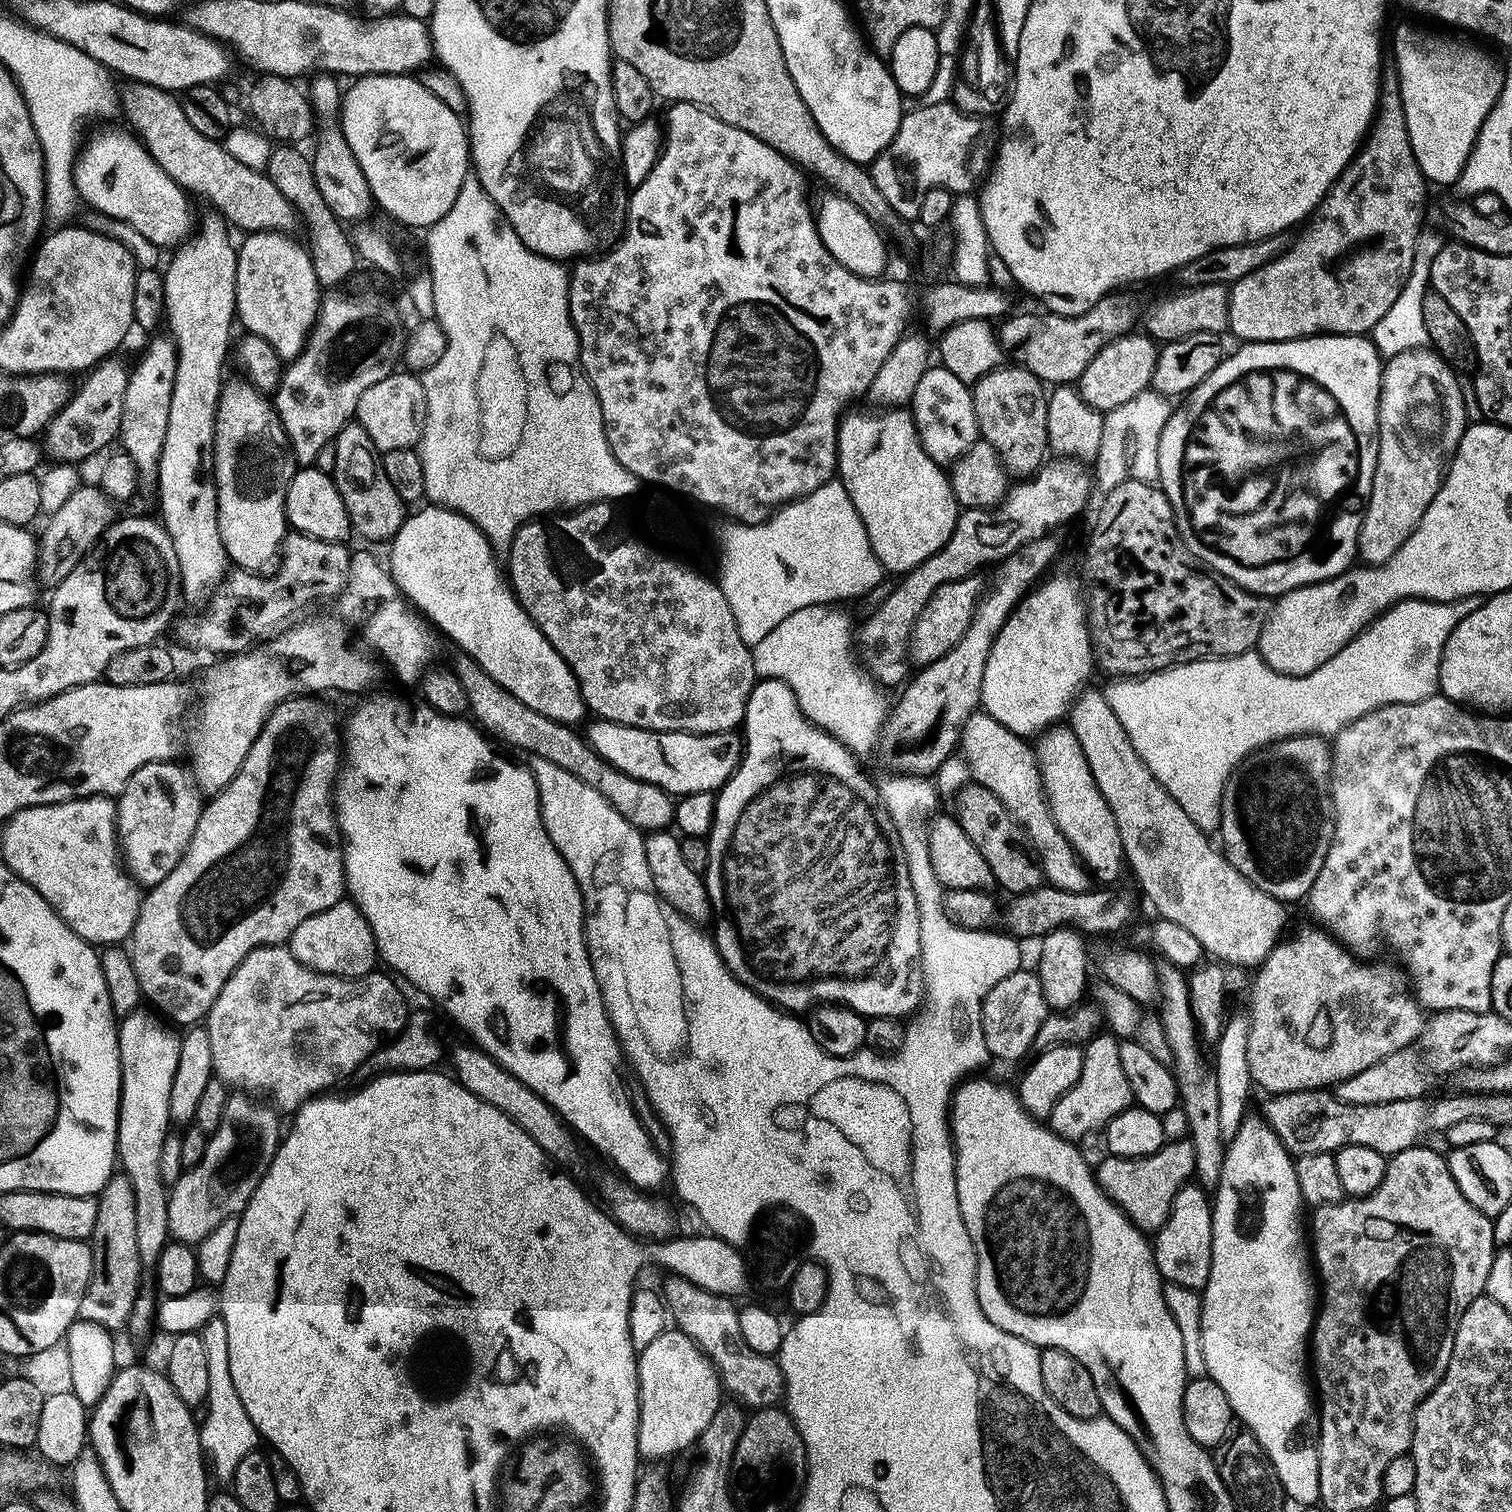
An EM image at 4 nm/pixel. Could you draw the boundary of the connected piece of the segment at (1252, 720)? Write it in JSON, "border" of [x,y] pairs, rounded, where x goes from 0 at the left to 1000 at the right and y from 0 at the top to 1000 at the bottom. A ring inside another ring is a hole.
{"border":[[[970,394],[968,397],[960,397],[959,398],[925,397],[918,404],[915,405],[913,407],[911,407],[890,429],[885,430],[885,433],[882,433],[882,435],[880,435],[880,438],[872,440],[872,443],[869,443],[863,447],[851,447],[848,446],[845,443],[841,442],[834,435],[833,431],[829,430],[827,431],[822,431],[818,434],[808,434],[798,437],[790,437],[786,439],[779,439],[777,442],[771,442],[769,444],[762,444],[760,447],[741,448],[735,451],[733,455],[731,455],[731,460],[734,469],[737,470],[739,474],[743,482],[747,486],[747,491],[749,491],[750,496],[755,500],[755,504],[761,509],[763,515],[773,524],[774,527],[776,528],[780,533],[782,533],[782,535],[787,540],[790,546],[798,552],[802,552],[807,547],[807,530],[810,528],[810,522],[812,520],[812,517],[815,515],[820,506],[826,500],[833,498],[833,495],[838,495],[839,492],[843,492],[845,489],[850,489],[854,487],[875,487],[876,488],[881,488],[883,487],[884,484],[888,483],[891,479],[895,479],[896,476],[901,475],[910,468],[913,468],[917,466],[938,464],[944,460],[950,460],[952,454],[952,438],[954,438],[954,433],[955,432],[956,425],[959,422],[959,419],[962,419],[962,414],[964,414],[964,411],[967,411],[967,409],[970,409],[970,406],[978,403],[979,398],[979,395],[978,394]]]}

